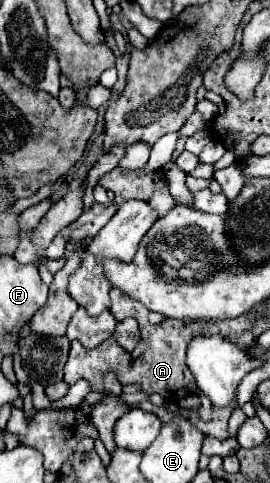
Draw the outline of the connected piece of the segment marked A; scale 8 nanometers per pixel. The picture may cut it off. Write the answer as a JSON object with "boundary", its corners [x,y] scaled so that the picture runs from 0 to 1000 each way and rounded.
{"boundary":[[[441,596],[411,600],[411,650],[426,654],[493,654],[515,667],[515,683],[522,683],[522,708],[507,712],[507,720],[478,733],[463,729],[419,700],[404,700],[396,708],[367,712],[344,725],[307,725],[307,716],[293,716],[293,708],[263,708],[263,725],[256,725],[256,741],[241,754],[241,774],[233,774],[233,791],[248,799],[270,799],[285,787],[322,787],[344,812],[381,812],[396,816],[389,799],[381,799],[381,778],[396,770],[426,770],[433,787],[448,799],[463,795],[522,795],[530,812],[544,816],[596,816],[604,824],[648,824],[648,820],[707,820],[730,816],[730,795],[715,774],[693,766],[685,754],[685,716],[707,704],[715,687],[759,687],[759,692],[796,692],[811,687],[796,675],[781,671],[678,671],[659,660],[611,660],[596,671],[559,671],[544,663],[544,638],[493,621],[485,613],[470,613],[463,605],[448,605]]]}

